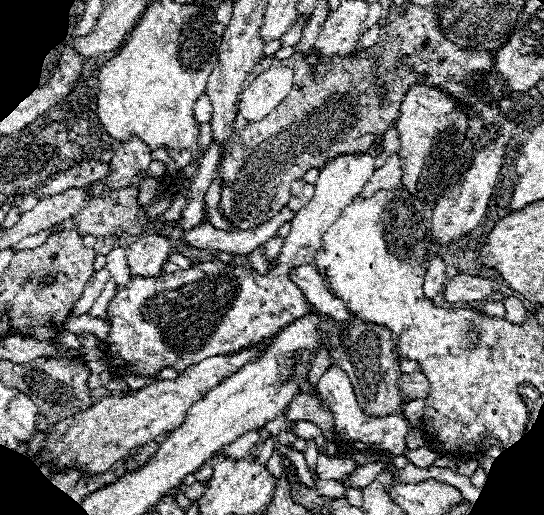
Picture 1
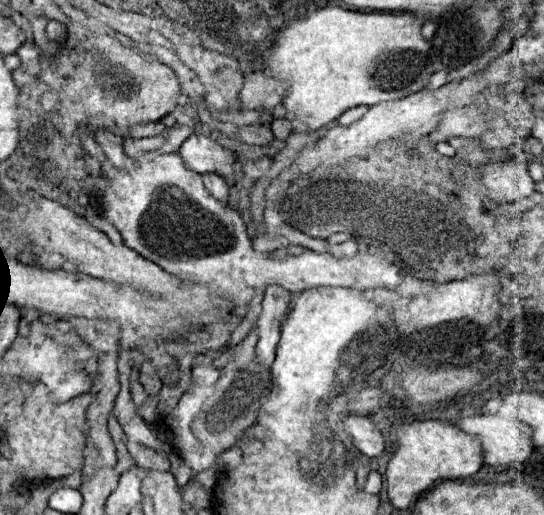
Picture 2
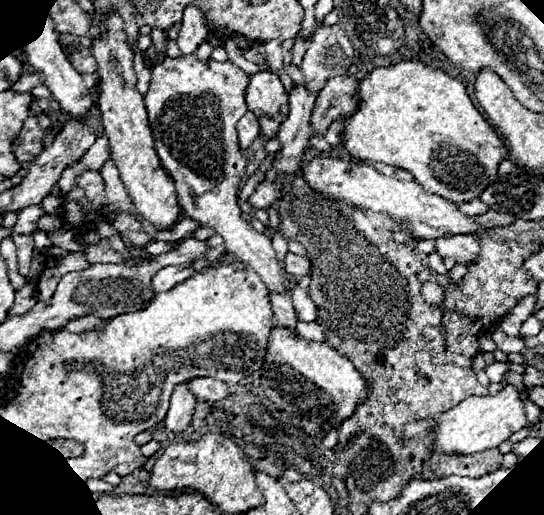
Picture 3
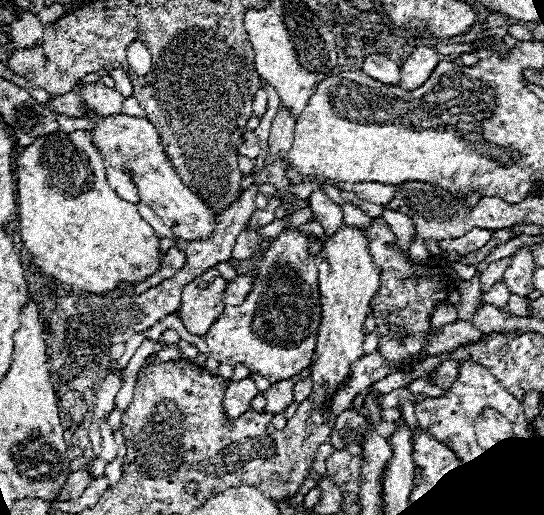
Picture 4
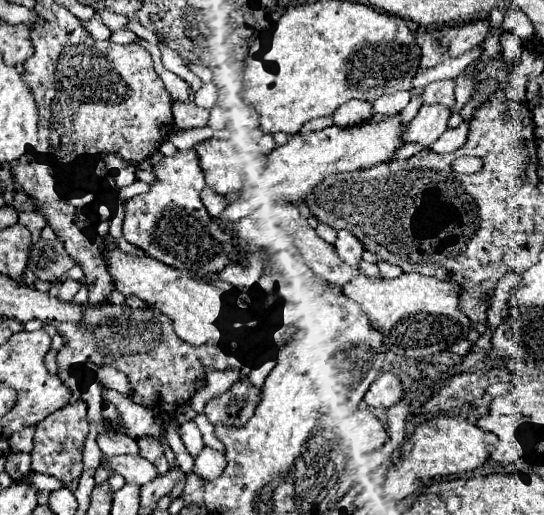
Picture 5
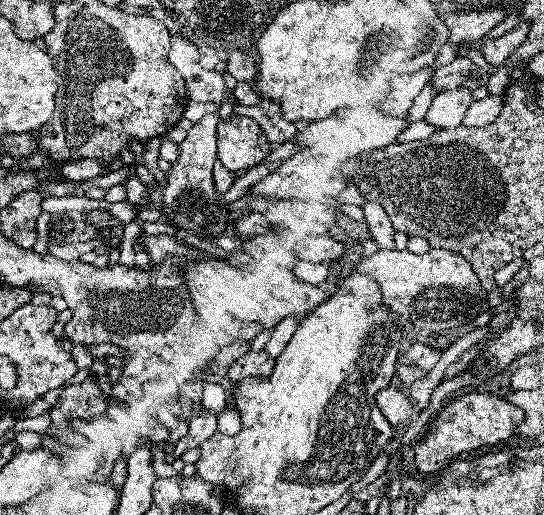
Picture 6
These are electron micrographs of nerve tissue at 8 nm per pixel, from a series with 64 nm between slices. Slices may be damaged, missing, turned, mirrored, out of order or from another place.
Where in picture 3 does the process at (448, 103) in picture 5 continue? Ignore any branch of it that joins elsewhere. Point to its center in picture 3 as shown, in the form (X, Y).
(490, 220)

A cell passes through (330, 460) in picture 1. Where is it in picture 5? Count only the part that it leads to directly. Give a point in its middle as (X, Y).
(150, 448)

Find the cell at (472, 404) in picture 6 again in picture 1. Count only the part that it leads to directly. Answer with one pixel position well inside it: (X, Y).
(521, 247)

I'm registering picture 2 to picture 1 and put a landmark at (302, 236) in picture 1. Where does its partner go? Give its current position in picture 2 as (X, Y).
(307, 270)

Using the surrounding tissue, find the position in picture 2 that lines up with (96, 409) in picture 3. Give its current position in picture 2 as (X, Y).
(308, 494)

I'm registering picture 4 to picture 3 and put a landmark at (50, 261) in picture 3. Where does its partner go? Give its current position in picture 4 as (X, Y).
(469, 259)

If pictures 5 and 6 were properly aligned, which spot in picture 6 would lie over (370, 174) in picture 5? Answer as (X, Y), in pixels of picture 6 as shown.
(397, 148)

